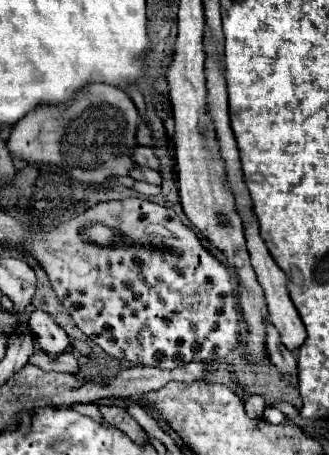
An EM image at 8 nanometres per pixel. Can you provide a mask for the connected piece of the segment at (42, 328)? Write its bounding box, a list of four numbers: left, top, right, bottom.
[29,310,71,354]

